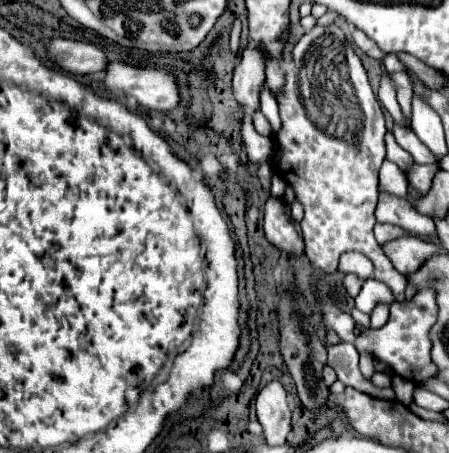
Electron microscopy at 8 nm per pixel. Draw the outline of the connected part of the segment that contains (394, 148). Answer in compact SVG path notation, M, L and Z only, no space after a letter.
M387 132L387 136L385 136L385 144L387 144L387 158L394 162L401 168L401 172L407 176L407 172L411 170L411 166L413 166L413 158L411 158L411 154L407 152L407 150L403 150L397 142L395 142L395 136L393 136L393 132Z

